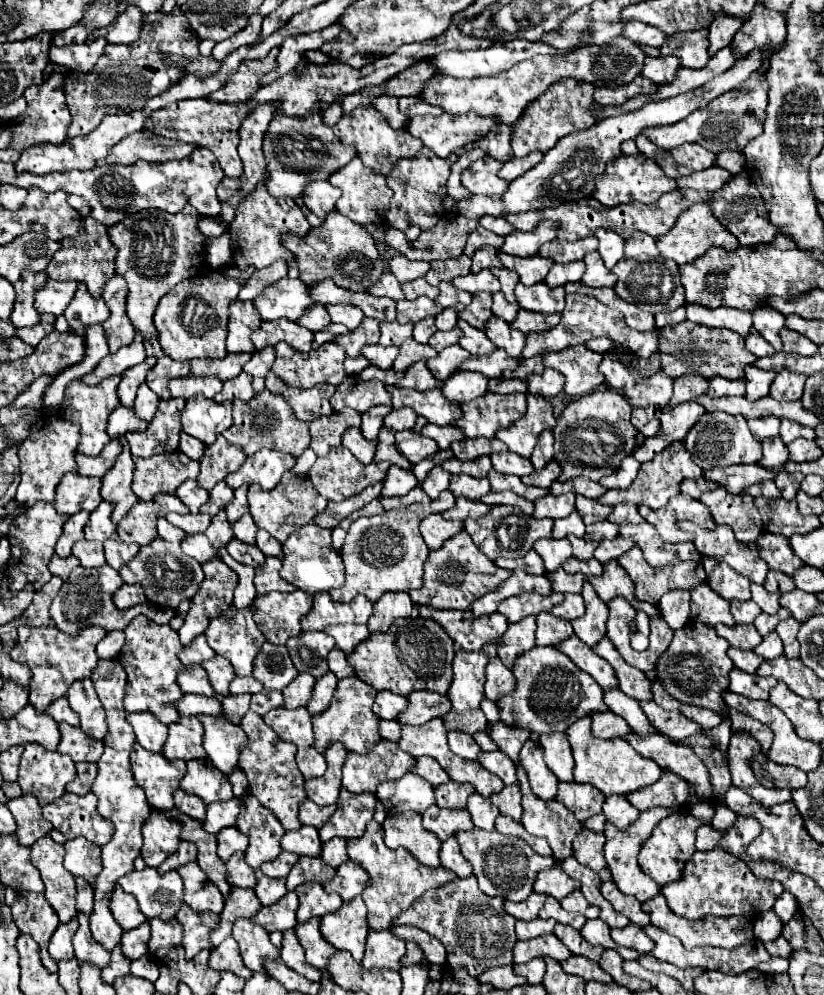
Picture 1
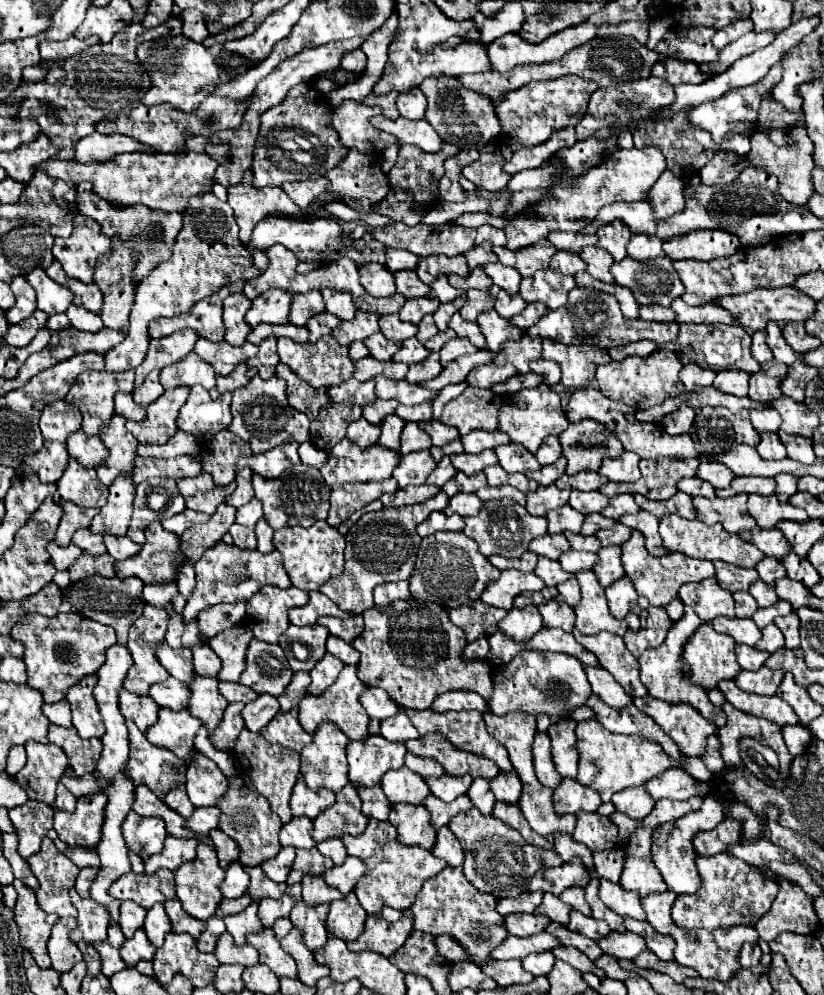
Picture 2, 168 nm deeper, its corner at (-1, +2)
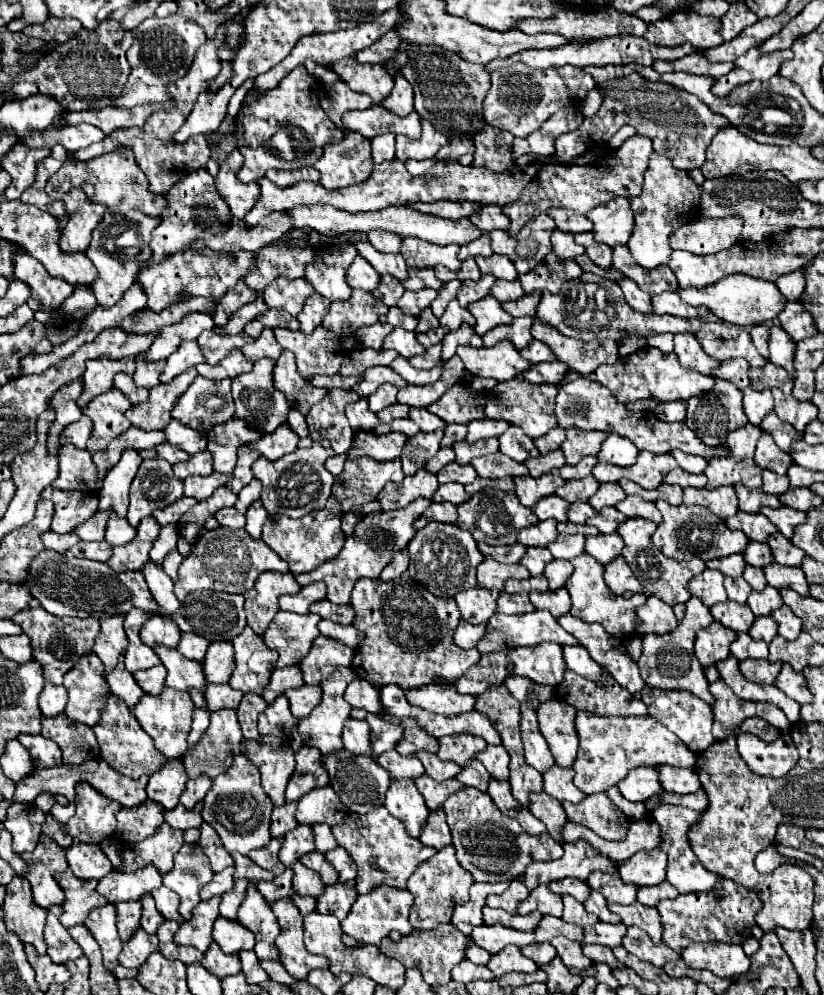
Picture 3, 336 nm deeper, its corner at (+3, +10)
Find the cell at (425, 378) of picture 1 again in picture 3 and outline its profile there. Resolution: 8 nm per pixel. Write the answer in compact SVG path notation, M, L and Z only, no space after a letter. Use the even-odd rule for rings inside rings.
M440 344L432 346L430 350L426 350L422 356L412 356L408 360L414 368L420 368L420 370L430 370L432 366L436 366L440 362Z

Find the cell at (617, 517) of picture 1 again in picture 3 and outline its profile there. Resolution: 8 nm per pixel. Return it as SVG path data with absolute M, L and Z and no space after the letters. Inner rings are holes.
M600 484L598 492L588 500L588 504L594 506L596 510L602 510L606 506L616 506L624 498L626 498L626 492L622 490L620 484Z

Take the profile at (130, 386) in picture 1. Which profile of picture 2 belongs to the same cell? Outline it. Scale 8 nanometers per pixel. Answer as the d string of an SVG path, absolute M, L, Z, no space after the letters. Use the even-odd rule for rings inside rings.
M182 330L170 334L170 338L158 338L150 342L150 350L146 354L146 360L136 368L136 388L142 386L144 378L154 370L162 370L164 366L170 366L178 362L182 356L194 350L194 344L198 340L198 334L194 330Z

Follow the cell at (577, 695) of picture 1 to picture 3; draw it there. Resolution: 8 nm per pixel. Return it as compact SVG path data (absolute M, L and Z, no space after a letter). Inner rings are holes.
M544 642L534 648L514 648L514 650L504 650L504 652L494 652L494 654L482 654L478 666L472 666L466 670L466 674L456 682L456 688L462 694L484 694L490 686L500 686L504 680L512 674L516 676L526 676L530 680L536 680L540 684L552 684L558 686L564 678L566 672L566 660L562 646L556 642Z

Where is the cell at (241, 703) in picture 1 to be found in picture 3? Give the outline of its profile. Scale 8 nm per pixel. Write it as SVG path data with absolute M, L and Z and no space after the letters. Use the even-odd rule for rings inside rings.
M222 708L210 712L210 726L202 740L184 756L184 768L190 778L208 774L210 778L226 772L234 756L240 754L242 730L236 718L236 710Z

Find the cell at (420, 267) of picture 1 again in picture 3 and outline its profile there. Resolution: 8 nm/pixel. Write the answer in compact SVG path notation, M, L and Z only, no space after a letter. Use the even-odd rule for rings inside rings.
M372 230L368 234L368 240L372 242L372 246L380 252L386 254L400 254L400 246L402 246L402 238L398 238L398 234L386 234L384 230Z

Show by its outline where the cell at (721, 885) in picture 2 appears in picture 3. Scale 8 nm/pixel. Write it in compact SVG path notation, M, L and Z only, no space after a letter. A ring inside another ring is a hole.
M720 878L720 882L710 892L692 892L692 894L680 894L674 900L662 900L656 906L656 910L662 916L664 944L680 952L692 942L742 944L746 938L750 938L750 930L756 924L754 916L762 906L764 904L756 892L748 892L738 882Z

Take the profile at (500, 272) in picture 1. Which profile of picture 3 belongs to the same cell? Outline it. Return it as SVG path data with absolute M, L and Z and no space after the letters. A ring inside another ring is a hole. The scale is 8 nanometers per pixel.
M492 254L490 258L476 256L476 262L478 262L482 274L492 274L492 276L504 278L504 280L518 278L518 272L516 272L512 260L506 258L506 256L500 256L500 254Z

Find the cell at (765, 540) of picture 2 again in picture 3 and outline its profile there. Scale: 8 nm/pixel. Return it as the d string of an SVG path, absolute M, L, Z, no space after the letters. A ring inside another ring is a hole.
M742 510L734 518L726 520L726 526L734 530L742 530L748 536L748 540L754 542L766 542L768 536L778 530L764 514L746 514Z

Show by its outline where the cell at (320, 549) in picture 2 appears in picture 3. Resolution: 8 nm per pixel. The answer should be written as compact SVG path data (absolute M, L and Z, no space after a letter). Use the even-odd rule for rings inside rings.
M330 498L330 502L326 502L324 510L318 510L314 514L308 514L306 518L268 518L264 532L262 532L262 540L282 558L288 562L290 572L294 576L304 574L304 572L312 572L314 568L318 568L320 564L332 560L338 556L338 552L344 546L344 532L340 530L340 510L338 510L338 502L334 502L334 498Z

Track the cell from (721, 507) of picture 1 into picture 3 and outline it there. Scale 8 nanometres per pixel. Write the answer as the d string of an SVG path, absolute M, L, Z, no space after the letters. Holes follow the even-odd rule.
M722 486L718 490L698 490L698 488L684 488L684 504L700 504L712 510L722 520L732 518L738 512L738 496L734 492L734 486Z

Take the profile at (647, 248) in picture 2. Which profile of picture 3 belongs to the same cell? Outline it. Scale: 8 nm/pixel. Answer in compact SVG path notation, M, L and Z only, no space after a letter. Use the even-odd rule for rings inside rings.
M652 154L650 166L644 174L644 188L638 196L630 199L630 206L634 212L634 230L628 240L628 248L634 260L644 268L668 264L668 258L672 254L668 236L678 230L678 226L698 216L698 186L688 178L684 170L672 166L668 158Z

